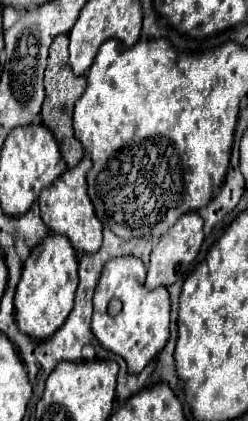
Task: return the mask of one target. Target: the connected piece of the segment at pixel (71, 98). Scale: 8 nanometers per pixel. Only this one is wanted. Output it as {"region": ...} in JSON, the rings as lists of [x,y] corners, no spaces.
{"region":[[[60,34],[52,42],[52,46],[50,46],[50,56],[48,56],[48,66],[46,66],[44,86],[46,86],[46,98],[44,98],[44,106],[42,106],[42,124],[56,136],[56,142],[60,144],[62,158],[66,160],[68,168],[72,168],[84,156],[84,148],[76,140],[74,130],[72,130],[72,108],[74,108],[76,100],[86,90],[86,78],[84,76],[74,76],[74,72],[70,68],[70,62],[68,62],[68,36],[66,34]]]}

